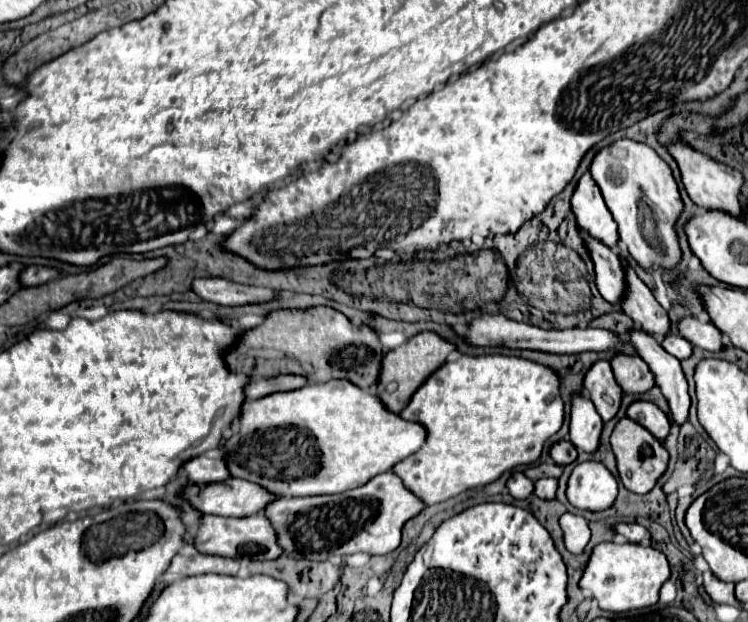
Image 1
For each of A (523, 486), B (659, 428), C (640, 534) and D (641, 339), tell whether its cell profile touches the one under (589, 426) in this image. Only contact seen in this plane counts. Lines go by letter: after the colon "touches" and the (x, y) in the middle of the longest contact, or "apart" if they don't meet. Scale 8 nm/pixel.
A: apart
B: apart
C: apart
D: apart

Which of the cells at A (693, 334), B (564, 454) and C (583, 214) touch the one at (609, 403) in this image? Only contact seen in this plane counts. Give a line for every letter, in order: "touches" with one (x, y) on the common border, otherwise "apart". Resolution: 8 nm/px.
A: apart
B: apart
C: apart

